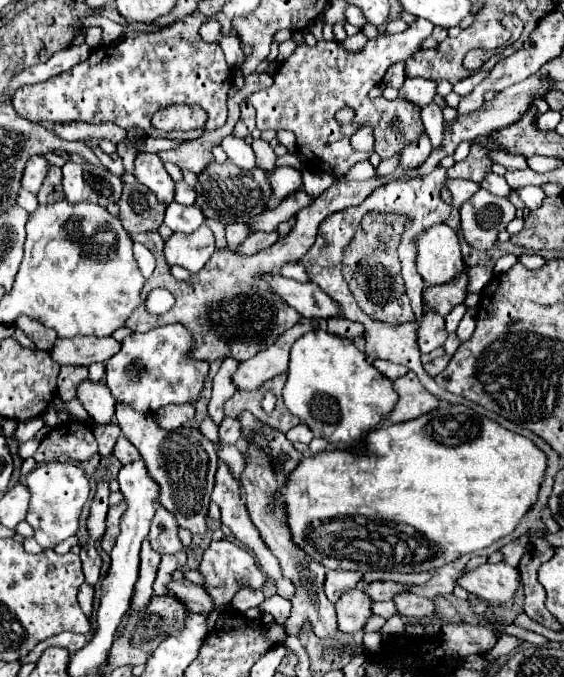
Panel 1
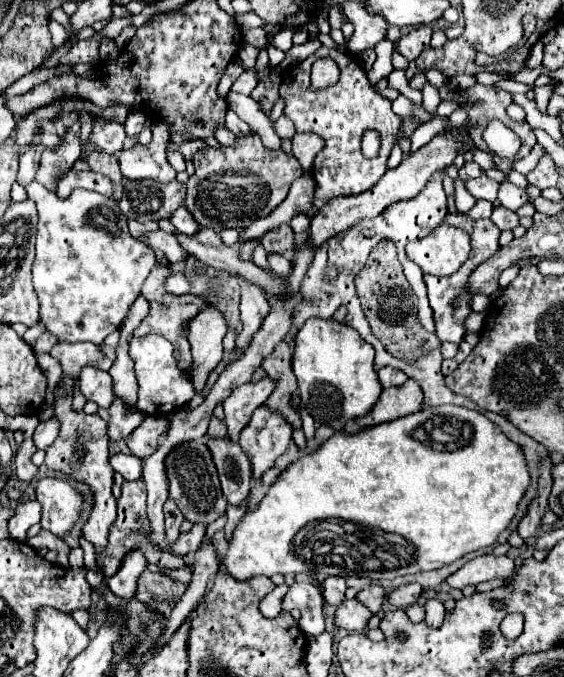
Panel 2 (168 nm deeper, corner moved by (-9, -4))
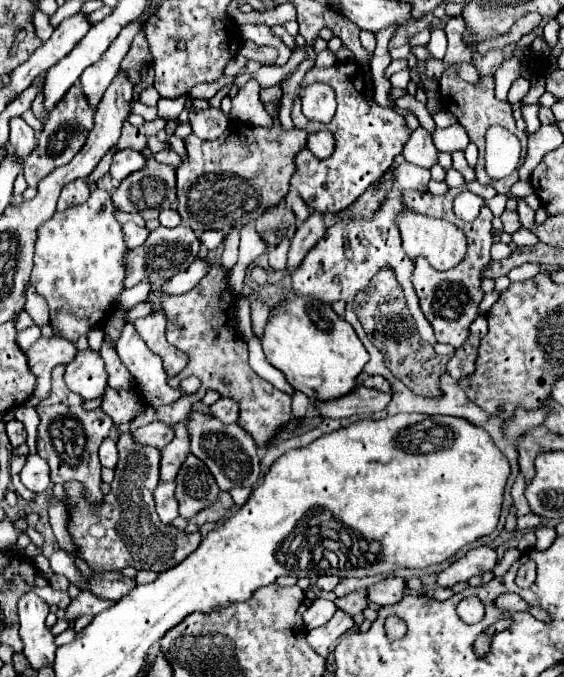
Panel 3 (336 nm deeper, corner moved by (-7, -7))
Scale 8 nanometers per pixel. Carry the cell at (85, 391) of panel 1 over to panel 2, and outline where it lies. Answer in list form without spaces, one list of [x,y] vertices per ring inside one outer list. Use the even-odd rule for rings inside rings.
[[[85,367],[79,375],[79,387],[81,387],[81,393],[89,401],[95,401],[99,407],[111,407],[111,403],[115,399],[111,375],[105,371]]]

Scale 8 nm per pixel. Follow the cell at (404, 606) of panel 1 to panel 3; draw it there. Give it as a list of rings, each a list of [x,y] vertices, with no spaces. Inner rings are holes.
[[[385,578],[377,584],[371,584],[367,588],[367,598],[369,602],[377,604],[377,606],[389,606],[399,602],[403,596],[407,594],[405,588],[405,580],[403,578]]]

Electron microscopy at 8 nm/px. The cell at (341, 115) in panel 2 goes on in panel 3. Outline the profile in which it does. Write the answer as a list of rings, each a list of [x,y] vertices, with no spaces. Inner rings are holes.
[[[355,62],[333,64],[329,68],[311,68],[301,80],[301,86],[309,86],[311,82],[323,82],[335,90],[337,112],[333,120],[329,124],[307,120],[301,112],[299,96],[293,100],[291,118],[295,126],[307,132],[329,130],[337,138],[337,148],[325,160],[315,158],[307,148],[297,152],[297,174],[293,174],[291,186],[301,194],[309,208],[321,214],[337,214],[351,206],[375,180],[379,180],[391,168],[393,158],[403,152],[411,130],[407,128],[403,116],[399,116],[395,110],[381,108],[375,100],[365,100],[365,78]]]

